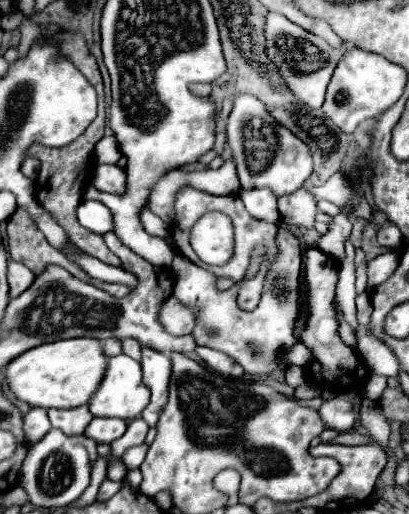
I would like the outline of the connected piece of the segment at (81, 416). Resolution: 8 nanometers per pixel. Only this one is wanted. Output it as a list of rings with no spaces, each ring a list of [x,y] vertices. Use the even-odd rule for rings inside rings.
[[[82,405],[74,409],[48,409],[48,417],[52,427],[64,431],[66,435],[82,435],[94,415],[88,411],[88,405]]]

